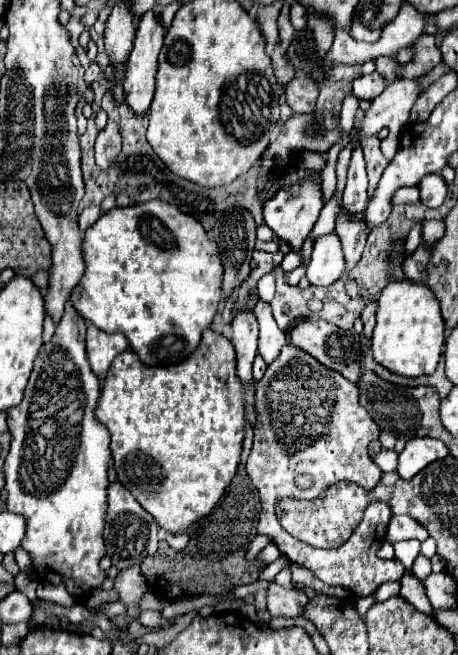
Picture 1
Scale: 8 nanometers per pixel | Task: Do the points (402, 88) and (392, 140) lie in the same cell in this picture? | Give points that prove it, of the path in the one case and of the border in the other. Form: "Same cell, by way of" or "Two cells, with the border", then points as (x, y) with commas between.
Same cell, by way of (397, 114)

